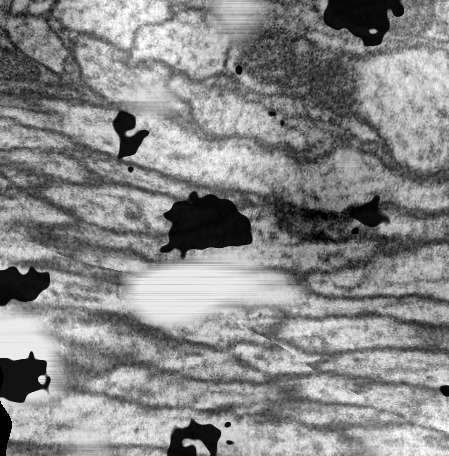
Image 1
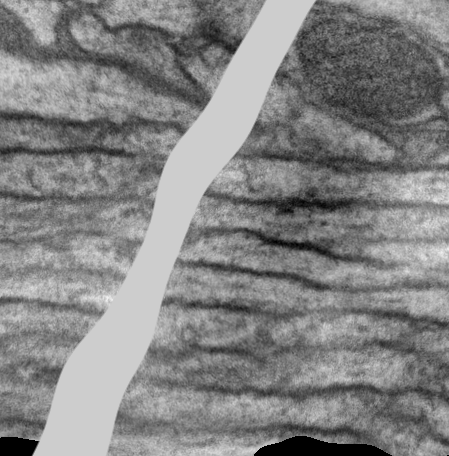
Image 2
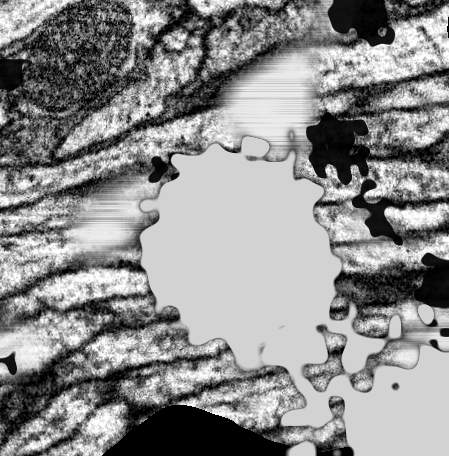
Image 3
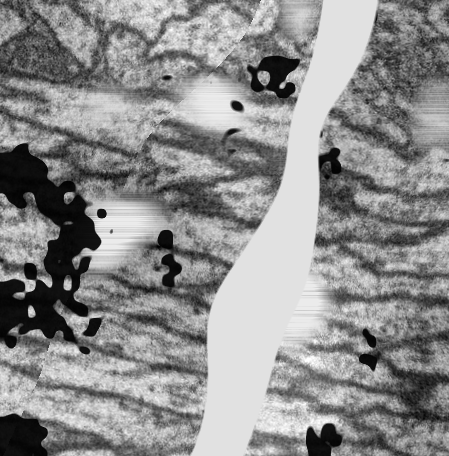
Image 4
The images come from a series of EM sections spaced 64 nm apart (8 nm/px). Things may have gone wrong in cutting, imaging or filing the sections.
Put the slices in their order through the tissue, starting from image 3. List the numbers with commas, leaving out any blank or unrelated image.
3, 2, 4, 1

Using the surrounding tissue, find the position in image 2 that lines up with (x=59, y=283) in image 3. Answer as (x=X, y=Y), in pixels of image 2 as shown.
(x=418, y=295)

